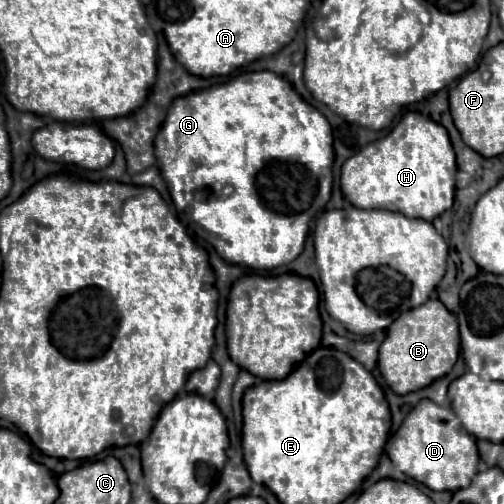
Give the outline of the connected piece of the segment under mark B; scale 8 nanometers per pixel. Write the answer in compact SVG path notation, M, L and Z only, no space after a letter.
M430 299L424 305L402 313L390 327L388 337L380 345L378 369L386 385L396 395L406 395L428 387L432 381L444 377L452 371L460 351L458 321L438 299Z

